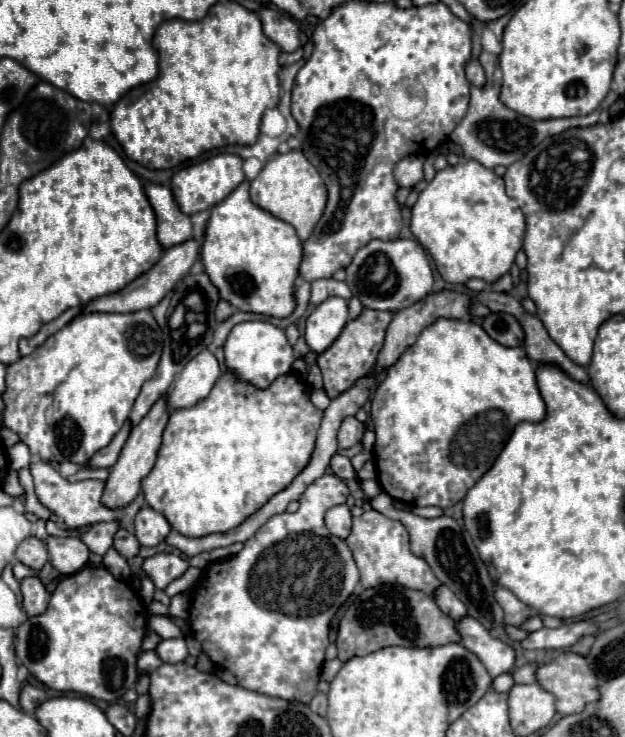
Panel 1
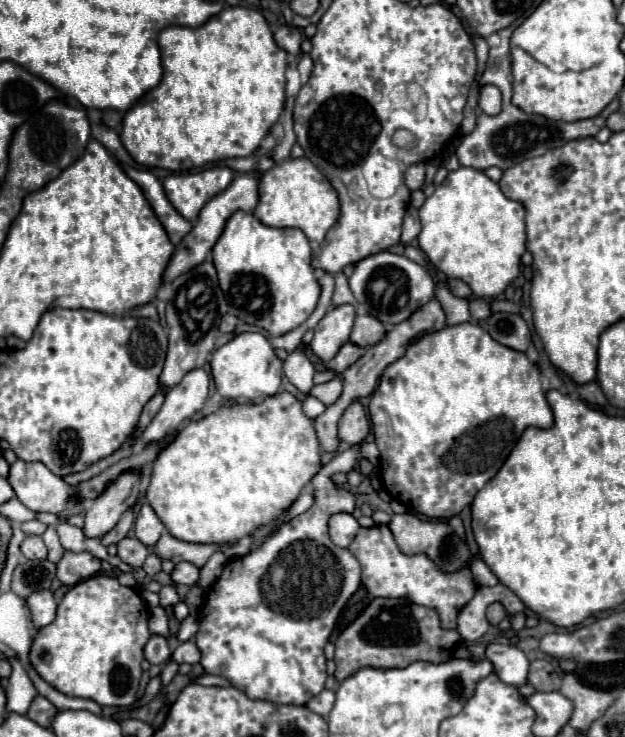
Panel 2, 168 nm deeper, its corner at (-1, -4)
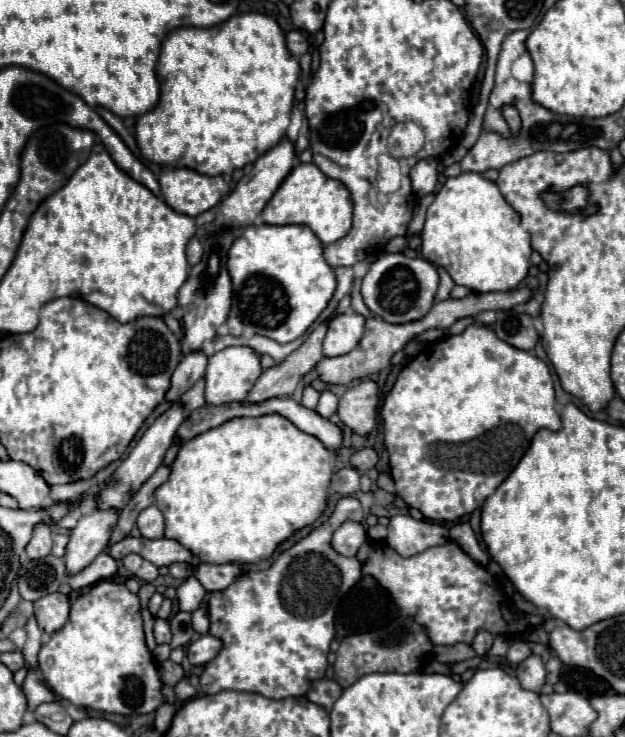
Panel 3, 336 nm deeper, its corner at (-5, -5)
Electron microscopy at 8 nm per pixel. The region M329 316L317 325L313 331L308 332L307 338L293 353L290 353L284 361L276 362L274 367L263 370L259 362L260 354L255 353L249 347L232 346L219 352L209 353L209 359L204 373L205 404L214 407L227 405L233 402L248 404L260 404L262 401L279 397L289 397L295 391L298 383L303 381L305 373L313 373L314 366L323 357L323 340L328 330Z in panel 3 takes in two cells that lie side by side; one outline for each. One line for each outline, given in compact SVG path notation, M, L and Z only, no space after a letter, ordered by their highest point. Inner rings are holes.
M331 316L322 320L313 331L308 332L304 343L293 351L293 353L290 353L284 361L276 362L274 367L268 367L268 369L263 370L263 373L257 378L257 382L254 382L253 387L251 387L249 393L246 394L245 403L260 404L262 401L267 401L268 399L289 397L289 395L295 391L298 383L305 379L303 378L303 375L309 373L309 371L310 374L313 373L314 366L317 365L318 361L321 361L321 358L323 357L323 340L325 339L328 325L331 321Z
M244 346L227 347L222 351L209 353L204 373L205 404L220 407L220 405L227 405L233 402L245 403L246 394L249 393L254 382L257 382L257 378L263 373L259 356L260 354Z

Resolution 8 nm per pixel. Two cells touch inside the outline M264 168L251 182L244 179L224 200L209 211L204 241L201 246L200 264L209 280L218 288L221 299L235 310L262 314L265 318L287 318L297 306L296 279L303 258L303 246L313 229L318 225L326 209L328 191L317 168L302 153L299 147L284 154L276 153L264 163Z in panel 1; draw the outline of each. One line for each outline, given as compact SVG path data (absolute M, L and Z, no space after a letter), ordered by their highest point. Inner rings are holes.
M299 147L284 154L276 153L264 163L264 168L250 183L249 198L279 220L288 222L296 230L301 243L308 240L326 209L328 191L317 168L302 153Z
M244 179L224 200L209 211L200 264L218 288L221 299L235 310L262 314L265 318L287 318L297 306L296 279L303 258L303 246L295 228L279 220L249 198L250 181Z

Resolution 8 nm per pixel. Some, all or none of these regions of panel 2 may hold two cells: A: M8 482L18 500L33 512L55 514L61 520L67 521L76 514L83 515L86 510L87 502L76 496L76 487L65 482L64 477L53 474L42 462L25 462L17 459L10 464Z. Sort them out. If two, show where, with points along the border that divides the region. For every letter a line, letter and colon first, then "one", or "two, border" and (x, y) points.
A: one

